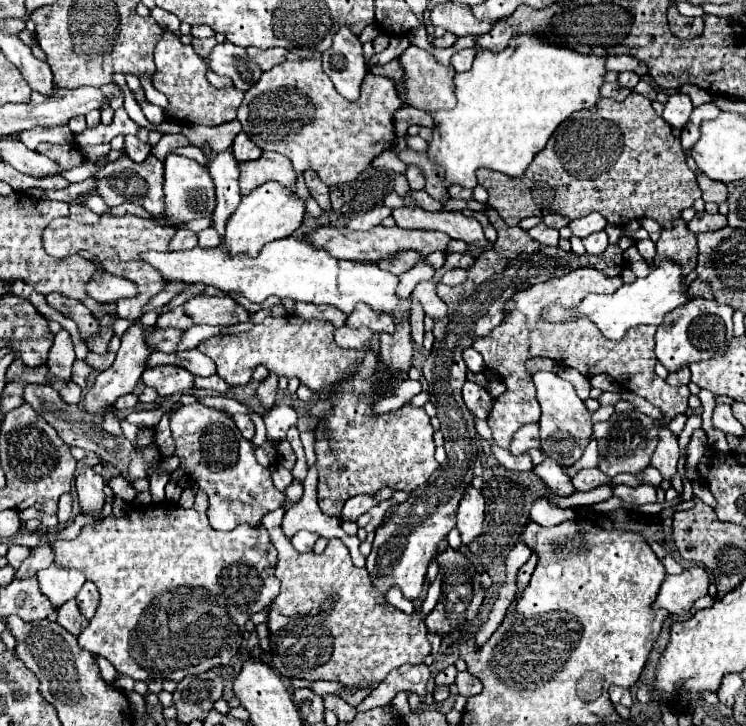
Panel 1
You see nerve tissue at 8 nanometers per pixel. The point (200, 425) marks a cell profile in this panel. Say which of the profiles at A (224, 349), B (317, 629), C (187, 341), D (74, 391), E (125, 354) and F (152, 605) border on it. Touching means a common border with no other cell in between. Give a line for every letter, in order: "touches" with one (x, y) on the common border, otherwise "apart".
A: apart
B: touches (268, 512)
C: apart
D: apart
E: apart
F: touches (230, 530)

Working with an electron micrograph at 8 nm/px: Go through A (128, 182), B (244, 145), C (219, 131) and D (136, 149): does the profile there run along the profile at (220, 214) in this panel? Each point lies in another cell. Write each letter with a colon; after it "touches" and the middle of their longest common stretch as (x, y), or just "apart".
A: apart
B: touches (233, 155)
C: touches (220, 150)
D: apart

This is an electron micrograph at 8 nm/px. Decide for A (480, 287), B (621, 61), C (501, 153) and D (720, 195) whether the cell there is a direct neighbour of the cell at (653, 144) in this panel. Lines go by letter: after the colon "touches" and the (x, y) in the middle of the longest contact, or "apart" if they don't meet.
A: touches (500, 216)
B: apart
C: touches (538, 152)
D: touches (699, 186)

